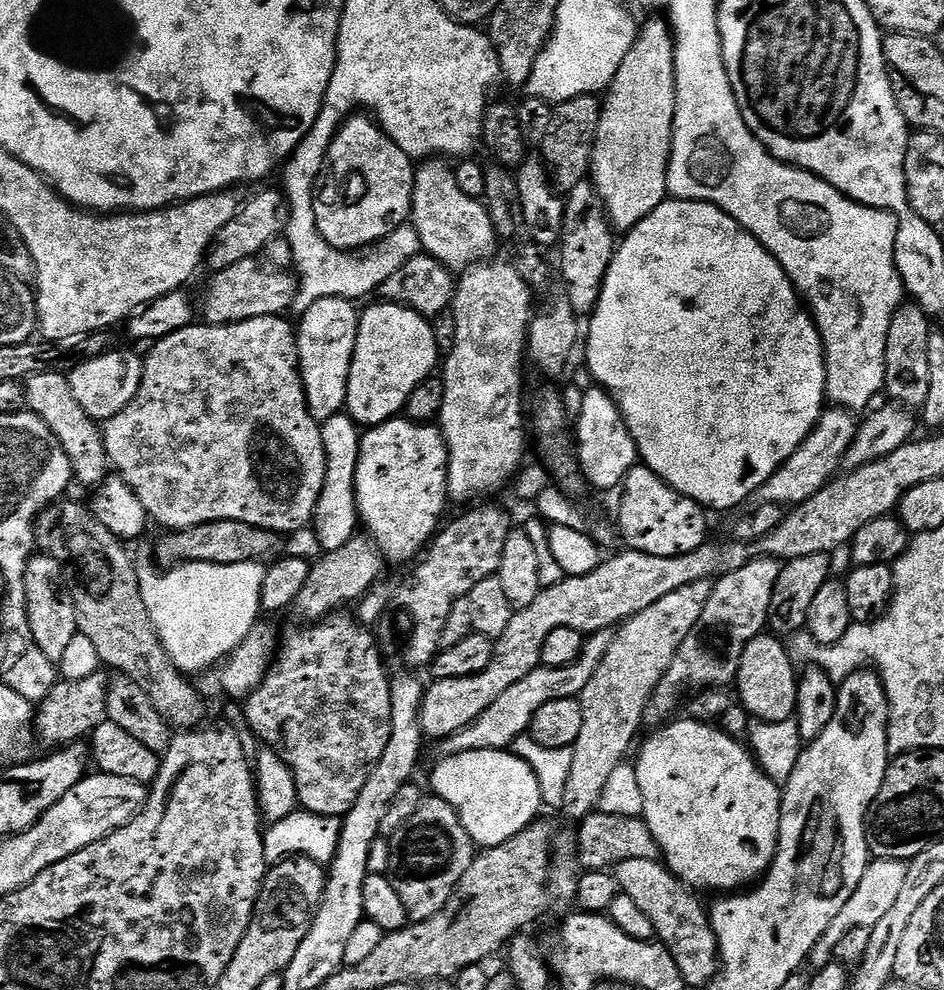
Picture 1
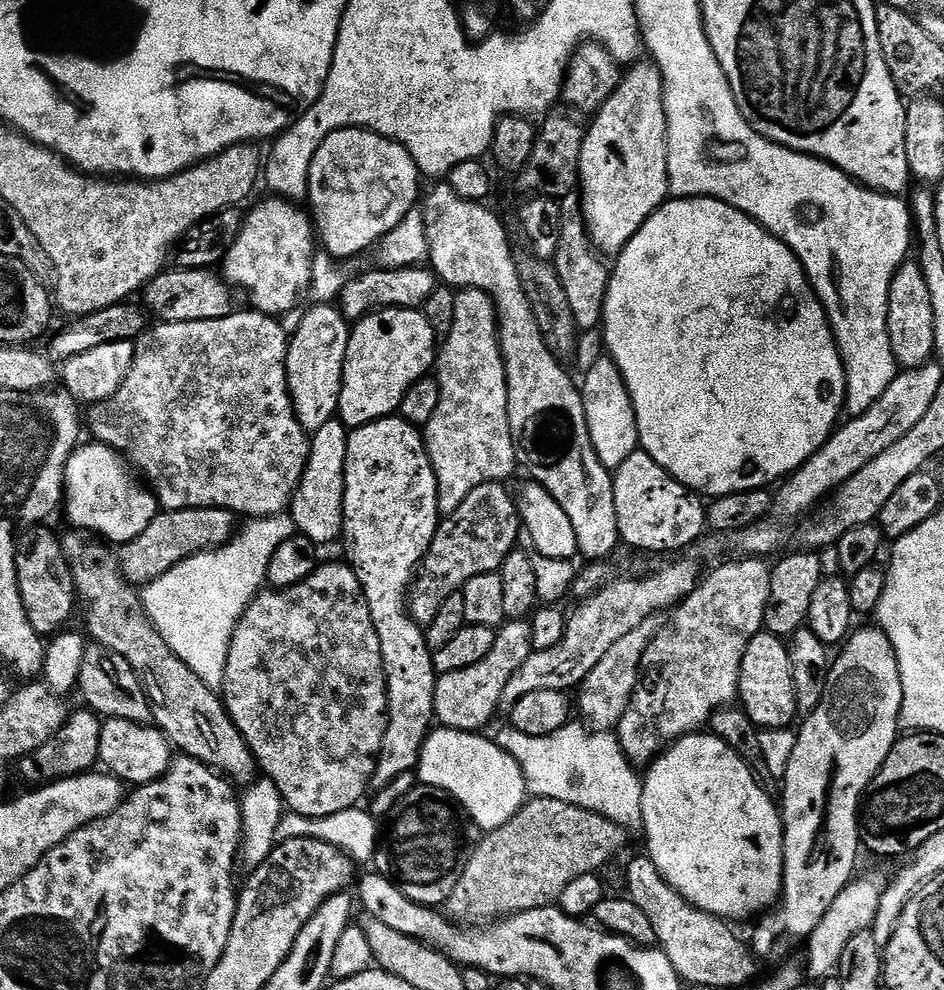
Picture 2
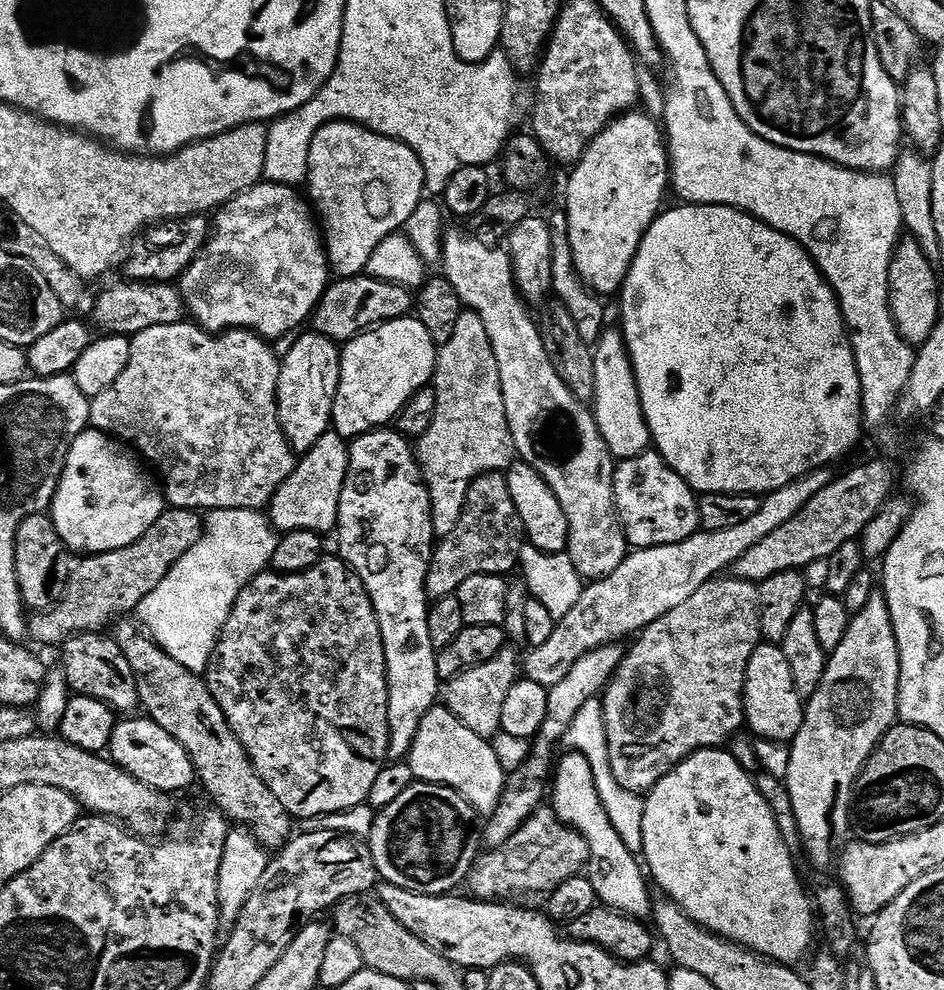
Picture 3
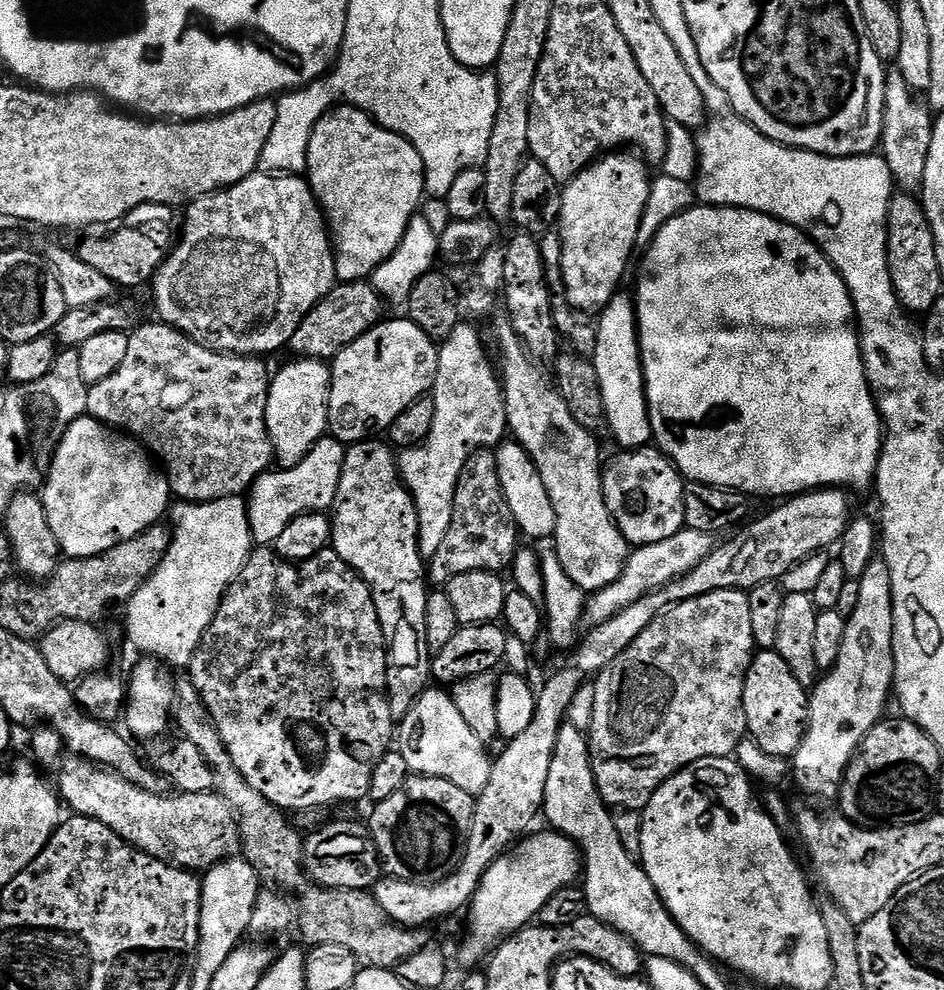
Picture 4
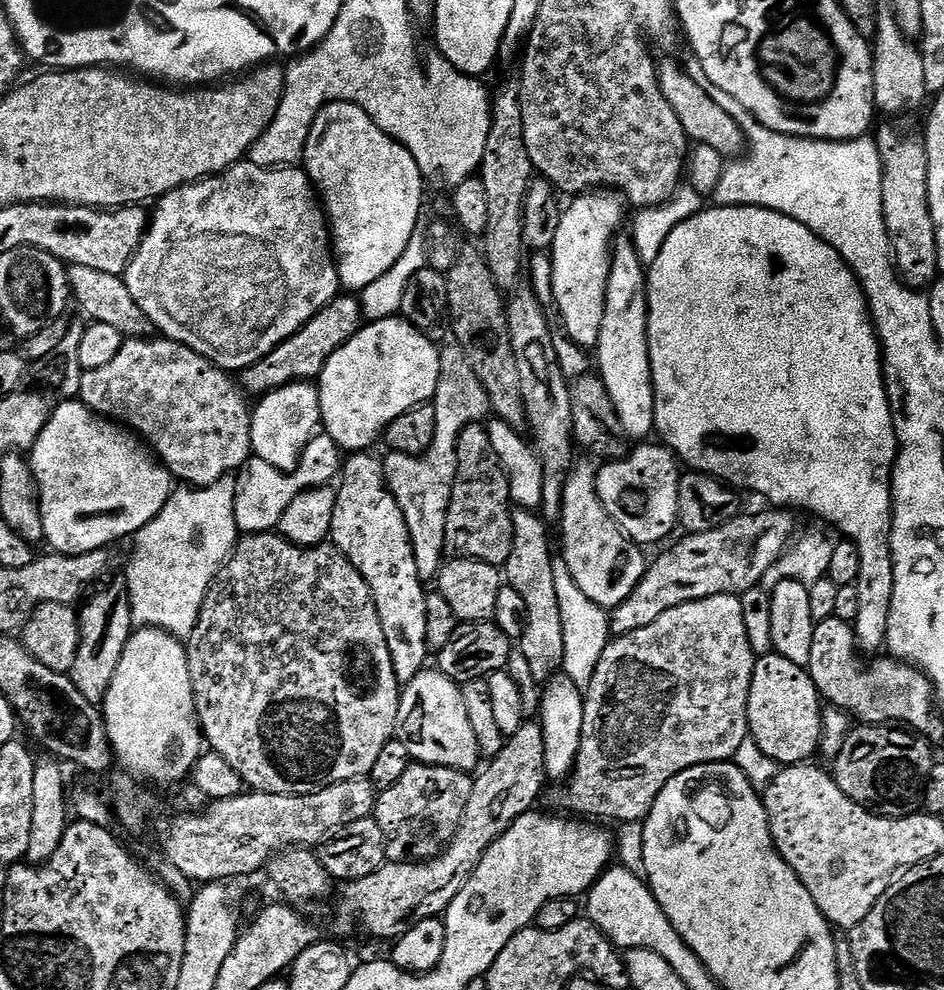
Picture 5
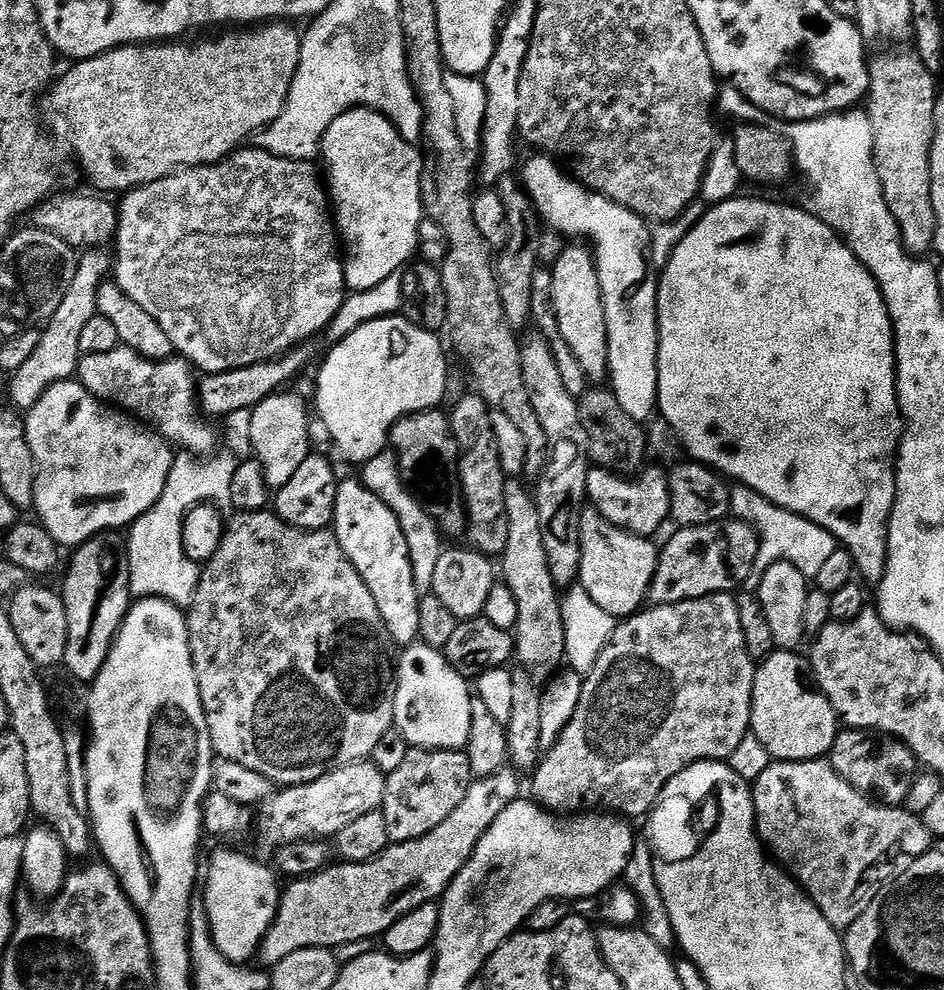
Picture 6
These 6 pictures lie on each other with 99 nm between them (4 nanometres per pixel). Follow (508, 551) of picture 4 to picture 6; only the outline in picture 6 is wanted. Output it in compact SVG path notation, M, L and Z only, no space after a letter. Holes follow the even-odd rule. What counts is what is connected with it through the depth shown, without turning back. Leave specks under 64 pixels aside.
M478 395L464 396L453 408L450 408L448 421L452 427L452 437L456 443L458 465L458 487L460 495L464 498L464 509L468 515L468 530L466 540L475 551L489 558L500 558L506 550L509 541L509 523L506 512L506 484L509 477L502 470L502 458L498 458L498 440L494 438L494 422L492 421L493 409Z

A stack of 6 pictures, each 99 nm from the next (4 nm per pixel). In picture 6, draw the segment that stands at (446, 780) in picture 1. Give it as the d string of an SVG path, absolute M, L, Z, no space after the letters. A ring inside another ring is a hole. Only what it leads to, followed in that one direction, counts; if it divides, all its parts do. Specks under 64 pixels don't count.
M422 643L407 645L399 653L394 698L395 728L414 748L467 749L473 689L450 666L443 651Z

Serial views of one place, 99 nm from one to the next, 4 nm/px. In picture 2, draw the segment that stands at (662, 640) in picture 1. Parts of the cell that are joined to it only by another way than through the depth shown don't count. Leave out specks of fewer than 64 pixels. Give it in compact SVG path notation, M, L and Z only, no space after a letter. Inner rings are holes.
M653 618L642 622L638 630L630 630L626 638L614 642L614 646L610 646L609 652L602 658L602 662L598 662L598 666L594 666L594 670L590 670L583 684L579 685L578 712L584 715L583 723L591 731L612 732L619 729L622 714L626 714L626 706L630 706L630 698L634 694L636 685L640 683L642 658L653 638L660 633L662 624L658 621L659 619Z

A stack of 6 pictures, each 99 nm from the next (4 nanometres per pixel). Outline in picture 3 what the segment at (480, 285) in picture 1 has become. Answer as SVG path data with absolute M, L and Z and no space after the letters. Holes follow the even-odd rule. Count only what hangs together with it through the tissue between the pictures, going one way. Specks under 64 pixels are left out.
M461 311L450 342L439 345L434 387L438 398L434 422L430 422L430 430L419 437L414 451L430 494L432 531L437 537L442 537L450 534L454 526L458 526L458 518L462 518L462 506L474 478L478 478L483 472L504 472L517 459L514 438L510 434L510 422L506 418L506 402L502 398L502 378L498 378L498 358L494 358L486 326L476 312Z

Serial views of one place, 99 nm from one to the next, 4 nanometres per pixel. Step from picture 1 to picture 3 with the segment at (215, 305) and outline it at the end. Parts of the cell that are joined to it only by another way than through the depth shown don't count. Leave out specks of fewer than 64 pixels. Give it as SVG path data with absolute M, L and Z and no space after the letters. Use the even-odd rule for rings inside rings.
M125 279L124 284L112 284L96 300L91 323L101 333L134 337L150 326L170 326L185 319L186 309L179 287L172 282L145 282Z

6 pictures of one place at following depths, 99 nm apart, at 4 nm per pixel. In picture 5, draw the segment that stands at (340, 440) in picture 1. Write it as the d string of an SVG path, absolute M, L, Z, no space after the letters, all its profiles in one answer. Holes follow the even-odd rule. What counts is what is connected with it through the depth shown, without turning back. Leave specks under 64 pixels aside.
M317 434L304 448L304 458L295 472L283 472L270 462L253 455L245 462L235 477L236 497L234 498L234 518L241 533L271 532L286 514L286 506L294 502L299 492L308 488L323 488L331 485L342 471L342 449L336 445L334 438L326 434Z

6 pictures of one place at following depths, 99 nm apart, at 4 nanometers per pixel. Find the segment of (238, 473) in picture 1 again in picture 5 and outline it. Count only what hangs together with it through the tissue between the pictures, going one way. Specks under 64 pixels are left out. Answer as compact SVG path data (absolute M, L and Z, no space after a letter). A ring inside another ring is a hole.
M167 338L125 339L122 350L106 366L83 373L78 399L99 416L119 421L147 441L173 477L194 488L205 488L223 476L239 473L253 455L252 408L243 387L217 364Z

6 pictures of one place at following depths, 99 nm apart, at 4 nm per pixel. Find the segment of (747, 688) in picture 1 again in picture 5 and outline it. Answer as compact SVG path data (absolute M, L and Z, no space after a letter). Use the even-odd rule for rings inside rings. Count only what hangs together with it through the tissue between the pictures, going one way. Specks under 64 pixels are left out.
M778 655L759 657L754 666L754 674L750 682L750 698L748 699L748 730L751 739L762 746L762 751L770 754L781 766L802 764L813 759L812 756L822 744L824 734L824 713L822 697L814 686L812 675L807 668L794 666L794 662L786 662L786 658Z

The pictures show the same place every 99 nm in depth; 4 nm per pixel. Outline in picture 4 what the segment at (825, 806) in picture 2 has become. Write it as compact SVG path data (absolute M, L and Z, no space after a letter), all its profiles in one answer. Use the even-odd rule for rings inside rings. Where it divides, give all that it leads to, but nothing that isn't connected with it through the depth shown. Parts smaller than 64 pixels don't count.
M877 558L866 566L858 586L858 606L846 617L842 646L835 664L817 679L808 702L808 726L794 757L794 780L808 796L835 801L840 783L856 748L885 715L888 696L893 695L894 598L890 566Z

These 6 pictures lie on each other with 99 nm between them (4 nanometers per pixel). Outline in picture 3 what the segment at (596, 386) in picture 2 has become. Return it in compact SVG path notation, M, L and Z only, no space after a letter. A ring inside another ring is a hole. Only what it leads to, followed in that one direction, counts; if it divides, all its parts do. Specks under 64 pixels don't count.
M605 330L600 341L595 344L594 358L594 398L590 407L596 417L596 425L608 450L617 461L629 460L649 451L652 435L640 405L640 391L636 375L632 369L632 359L624 341L623 331Z

